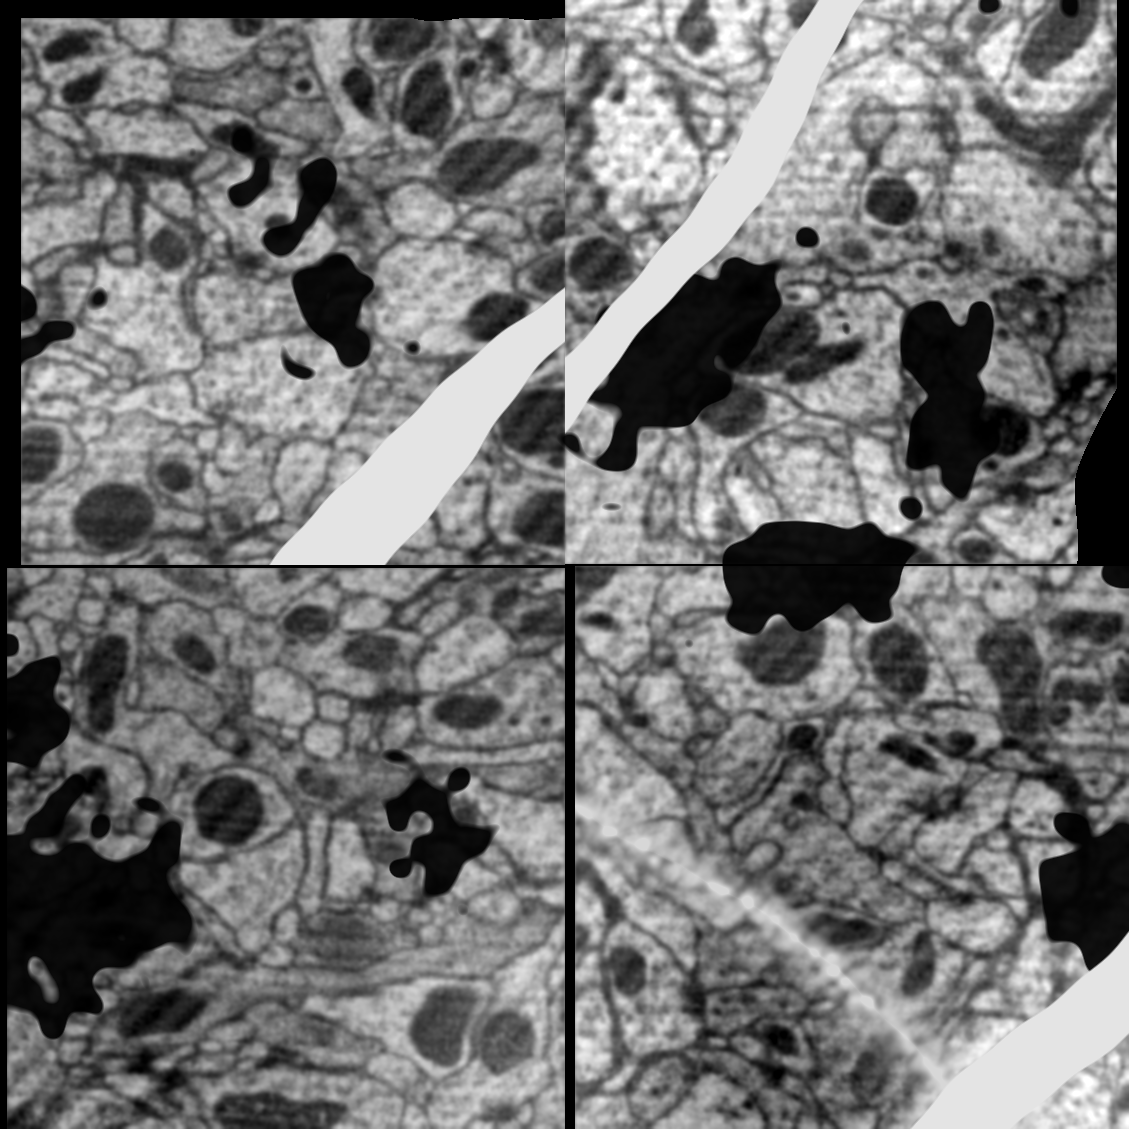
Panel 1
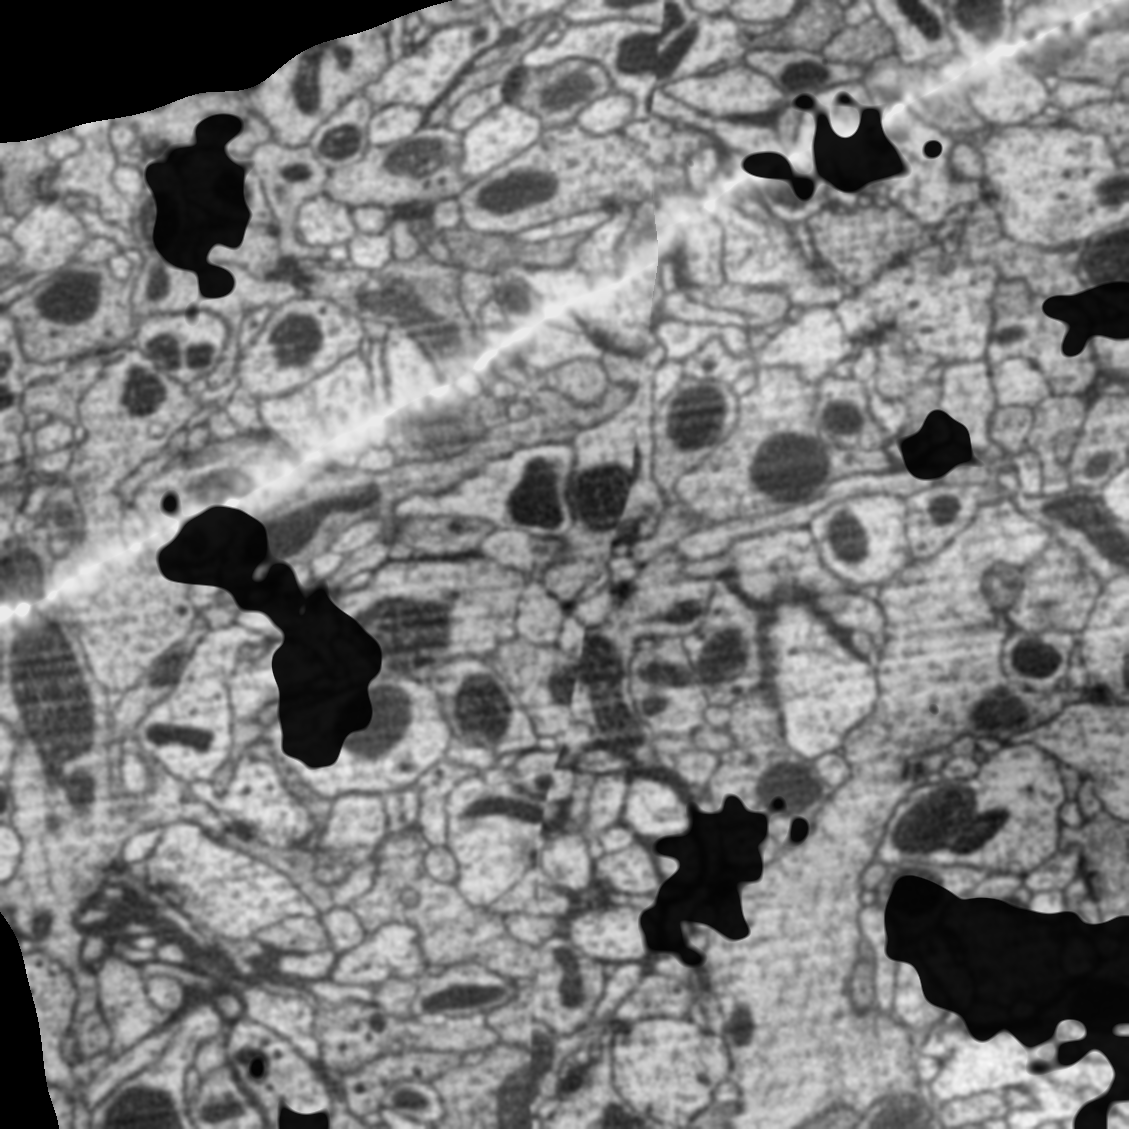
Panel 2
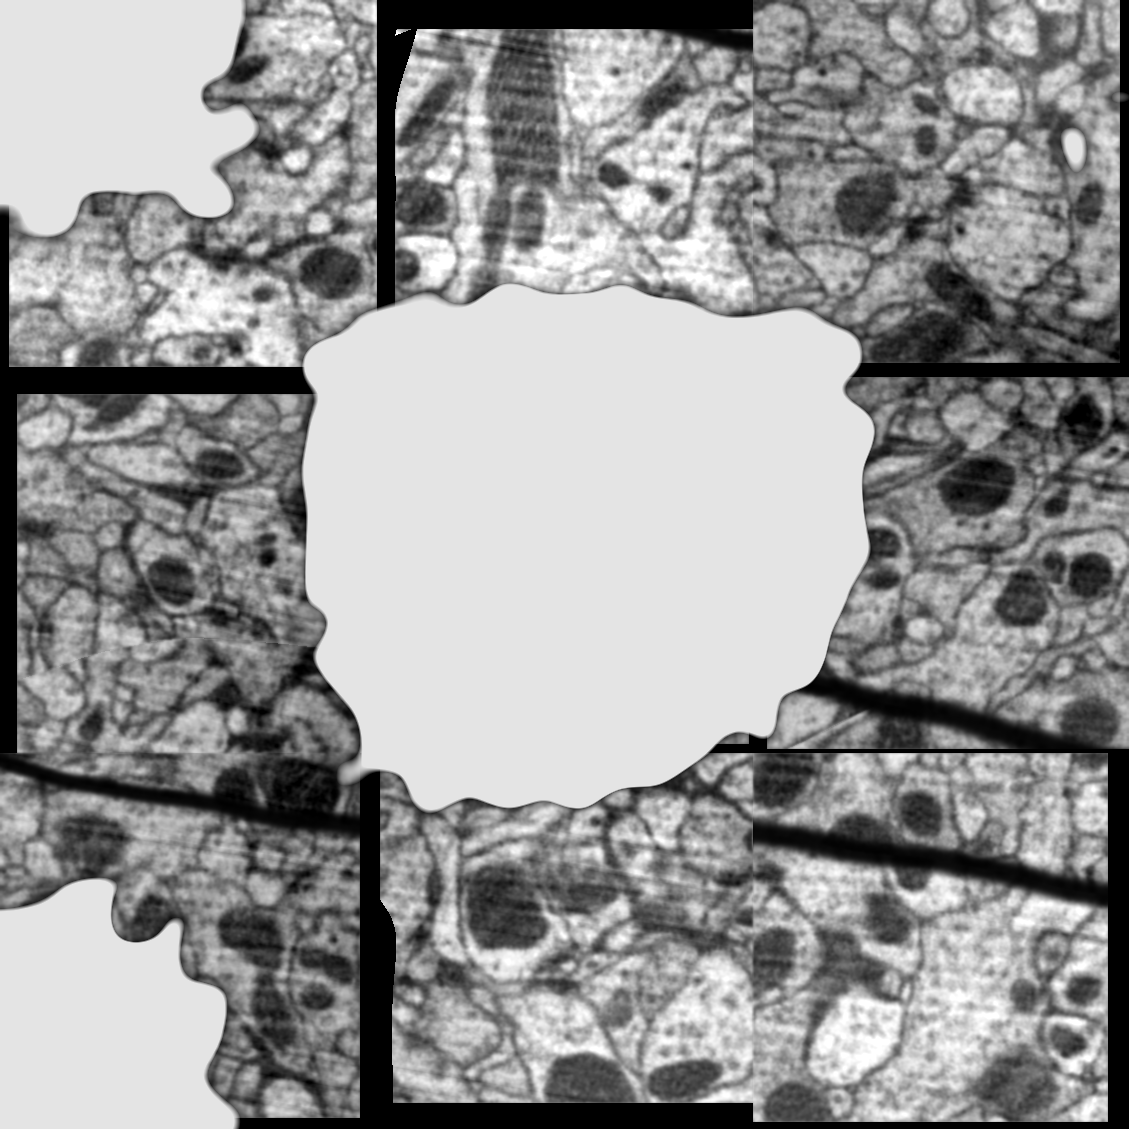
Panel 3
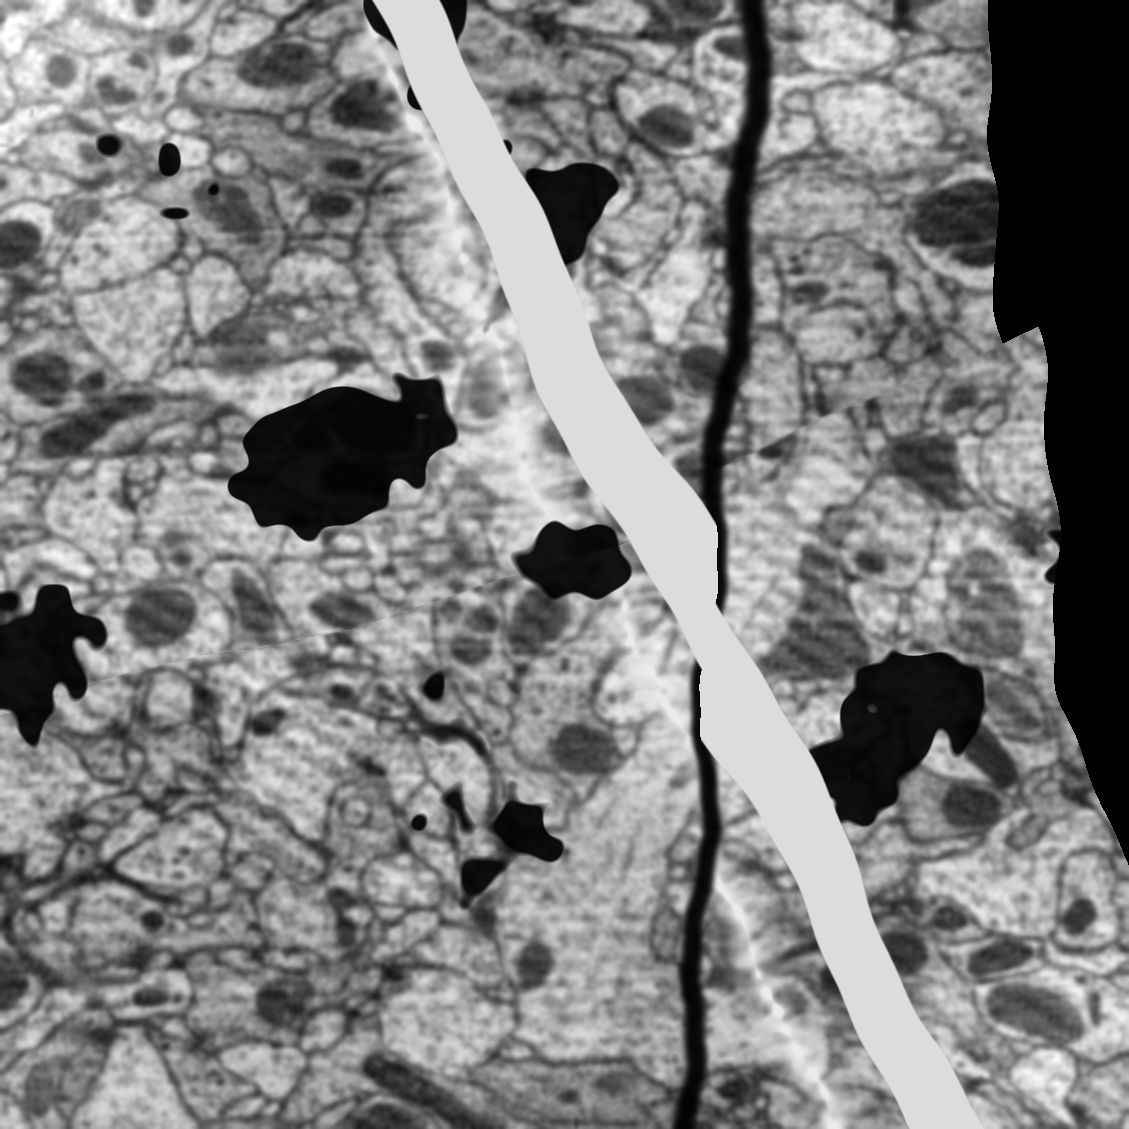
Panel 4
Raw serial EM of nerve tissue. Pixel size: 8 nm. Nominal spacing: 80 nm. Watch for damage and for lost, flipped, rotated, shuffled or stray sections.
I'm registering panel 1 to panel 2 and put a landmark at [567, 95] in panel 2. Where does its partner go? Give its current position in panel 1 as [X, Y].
[550, 627]

